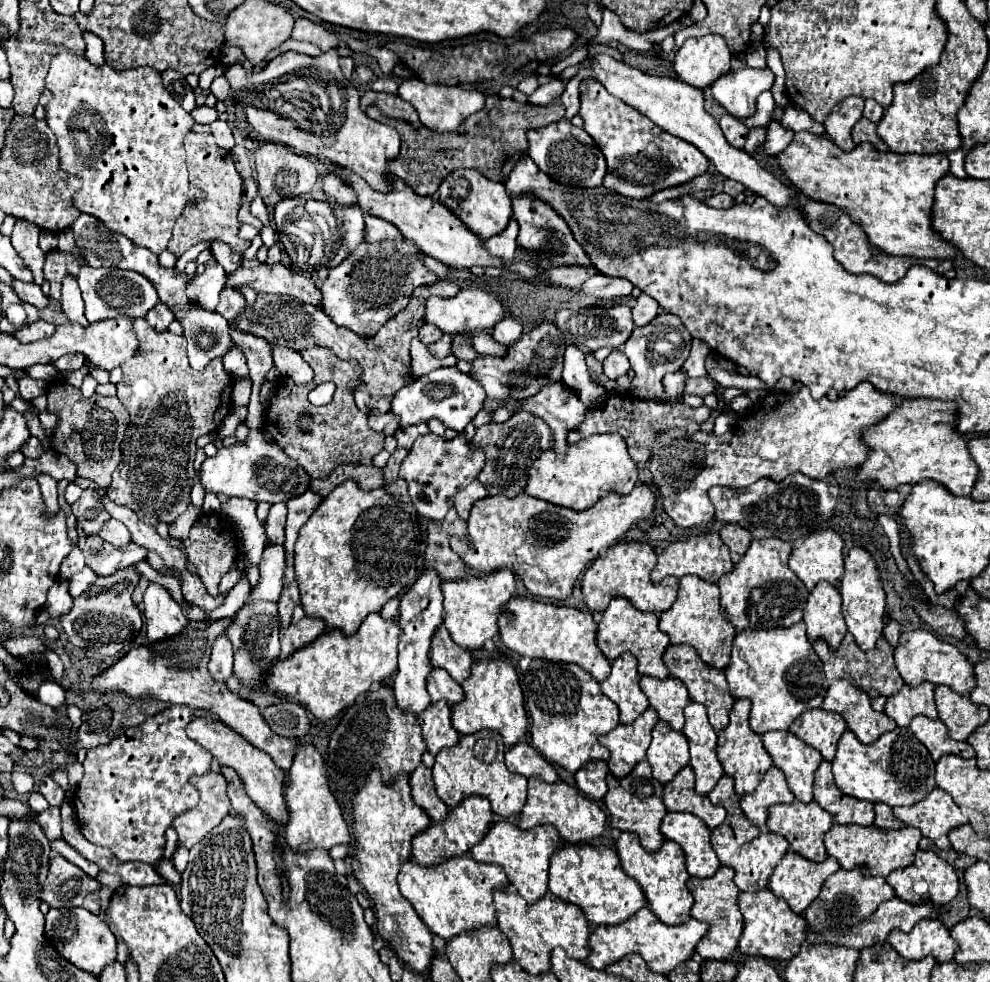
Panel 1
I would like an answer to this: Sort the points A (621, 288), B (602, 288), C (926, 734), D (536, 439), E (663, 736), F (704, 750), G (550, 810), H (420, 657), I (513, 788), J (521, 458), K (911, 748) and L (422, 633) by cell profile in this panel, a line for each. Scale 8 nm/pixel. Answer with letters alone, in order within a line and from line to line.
A B
C
D J
E
F
G
H L
I
K

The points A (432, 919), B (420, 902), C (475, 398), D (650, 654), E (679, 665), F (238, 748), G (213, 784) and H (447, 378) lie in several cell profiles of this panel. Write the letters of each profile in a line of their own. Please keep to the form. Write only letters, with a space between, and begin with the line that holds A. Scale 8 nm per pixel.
A B
C H
D
E
F
G

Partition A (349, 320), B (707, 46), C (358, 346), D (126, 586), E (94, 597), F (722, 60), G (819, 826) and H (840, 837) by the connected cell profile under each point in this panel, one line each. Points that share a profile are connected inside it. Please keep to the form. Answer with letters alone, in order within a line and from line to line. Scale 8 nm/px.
A
B F
C
D E
G
H

